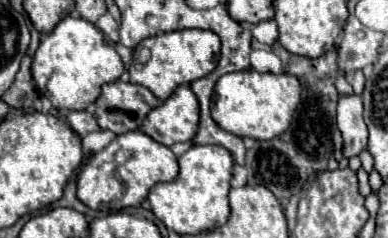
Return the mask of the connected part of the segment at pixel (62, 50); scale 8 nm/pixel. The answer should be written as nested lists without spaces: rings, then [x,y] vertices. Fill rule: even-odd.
[[[65,16],[49,36],[43,36],[31,66],[39,93],[44,96],[49,94],[53,108],[67,110],[85,110],[101,96],[103,84],[115,82],[123,70],[125,68],[115,50],[115,42],[95,24],[71,16]]]

